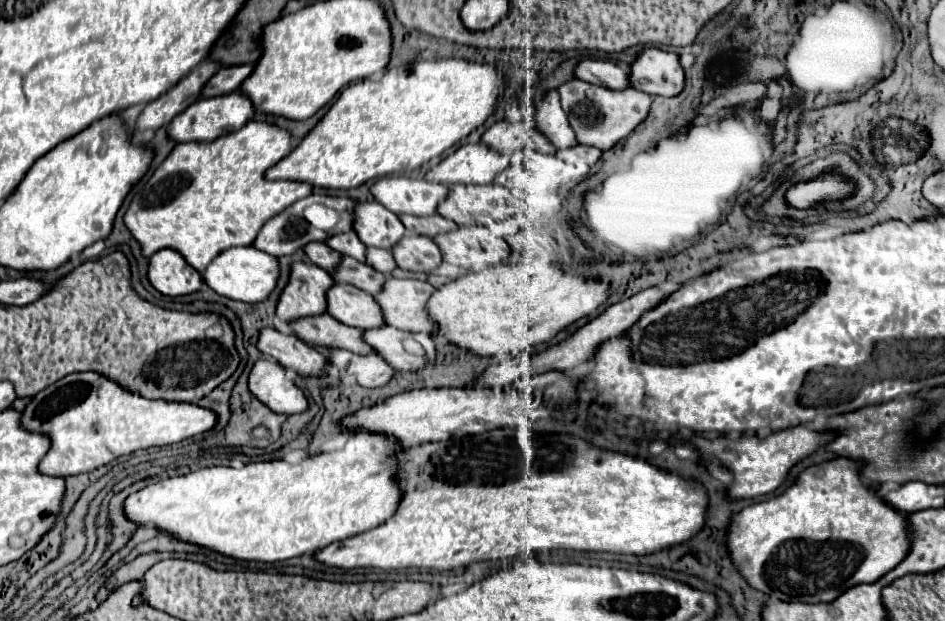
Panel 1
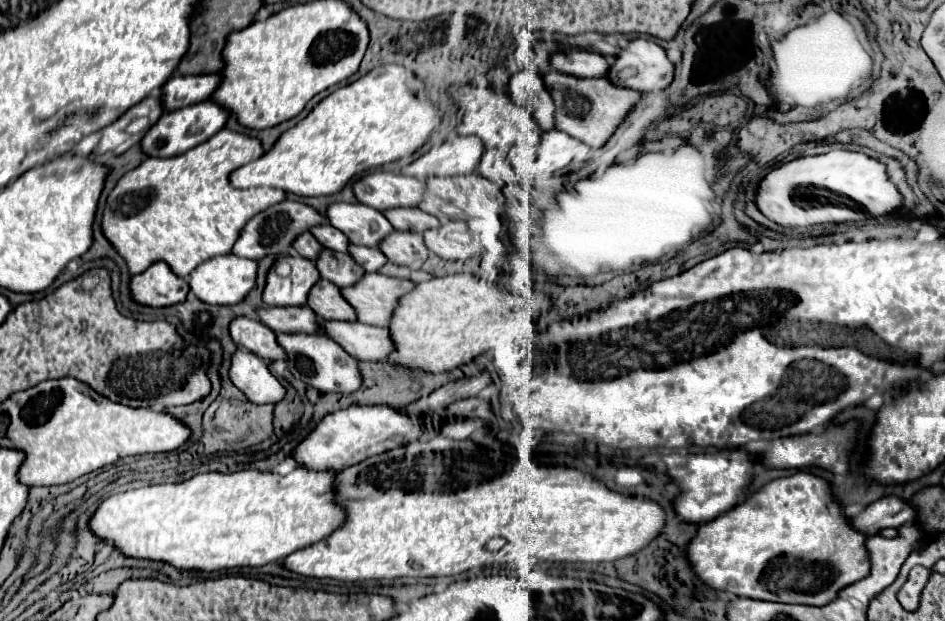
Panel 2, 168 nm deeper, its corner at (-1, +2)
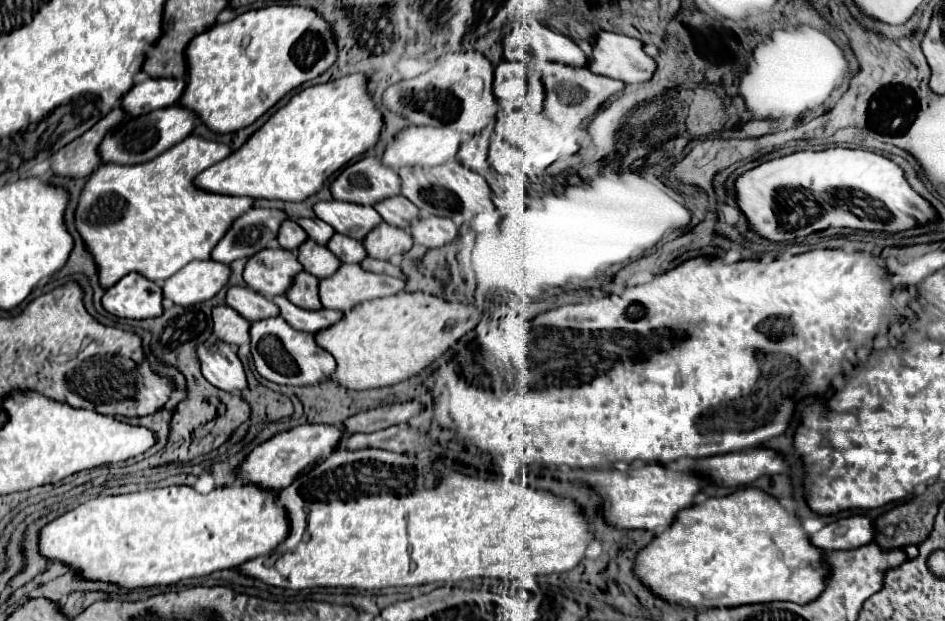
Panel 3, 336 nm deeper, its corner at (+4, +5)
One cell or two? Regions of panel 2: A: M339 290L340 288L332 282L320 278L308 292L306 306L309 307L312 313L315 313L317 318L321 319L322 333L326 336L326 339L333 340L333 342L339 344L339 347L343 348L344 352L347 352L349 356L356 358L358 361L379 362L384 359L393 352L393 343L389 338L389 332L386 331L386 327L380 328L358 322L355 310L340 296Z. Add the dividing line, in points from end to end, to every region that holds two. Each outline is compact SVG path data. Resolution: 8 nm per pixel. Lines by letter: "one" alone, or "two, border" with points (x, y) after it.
A: two, border (321, 320), (323, 318), (355, 320)

